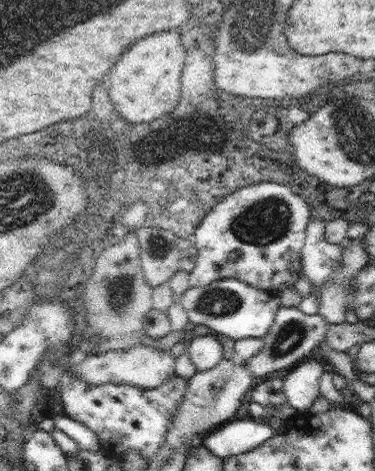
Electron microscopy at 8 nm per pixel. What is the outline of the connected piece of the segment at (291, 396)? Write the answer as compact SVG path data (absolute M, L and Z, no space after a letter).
M314 357L301 361L292 371L285 373L283 377L283 393L287 398L286 404L296 410L307 410L313 405L313 401L319 397L319 381L325 372L325 366Z

